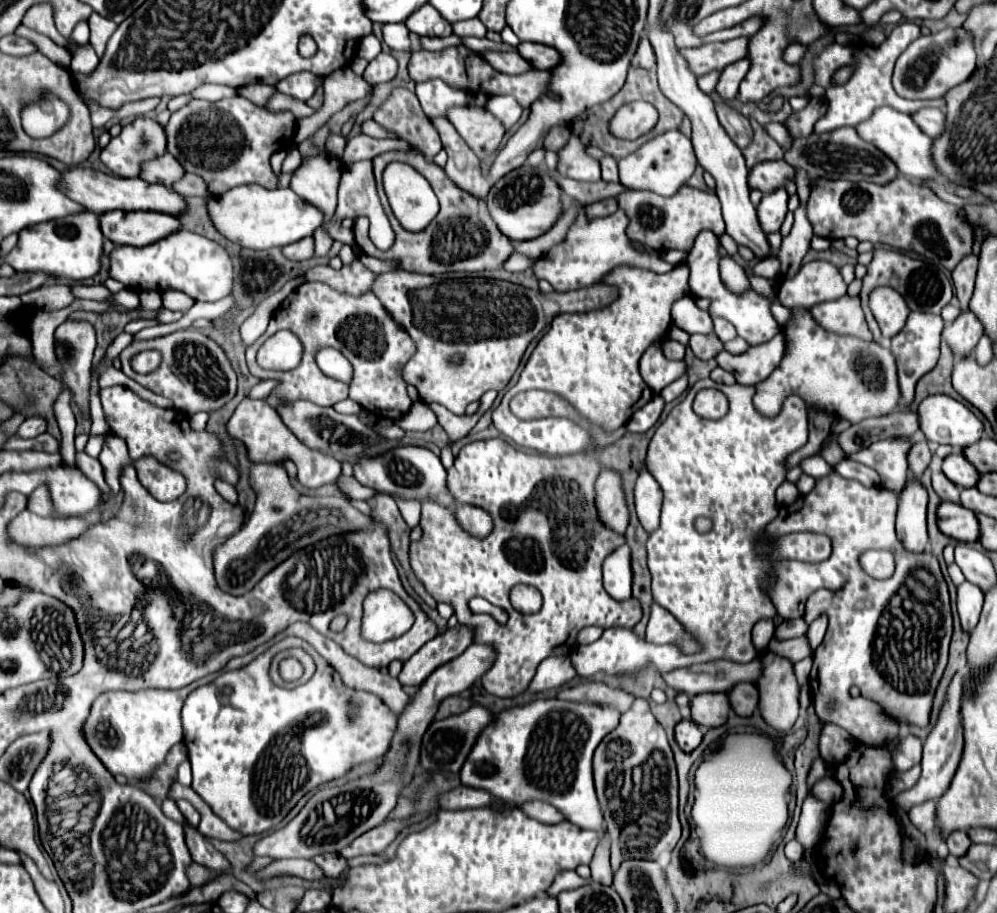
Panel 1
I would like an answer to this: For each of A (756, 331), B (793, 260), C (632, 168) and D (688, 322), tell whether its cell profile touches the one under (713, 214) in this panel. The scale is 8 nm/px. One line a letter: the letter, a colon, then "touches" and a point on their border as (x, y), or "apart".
A: touches (699, 233)
B: apart
C: touches (658, 193)
D: apart

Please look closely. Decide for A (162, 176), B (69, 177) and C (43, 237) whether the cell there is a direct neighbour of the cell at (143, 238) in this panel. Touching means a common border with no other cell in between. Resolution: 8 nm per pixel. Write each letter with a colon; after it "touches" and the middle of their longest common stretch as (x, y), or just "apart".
A: apart
B: touches (139, 210)
C: touches (100, 227)

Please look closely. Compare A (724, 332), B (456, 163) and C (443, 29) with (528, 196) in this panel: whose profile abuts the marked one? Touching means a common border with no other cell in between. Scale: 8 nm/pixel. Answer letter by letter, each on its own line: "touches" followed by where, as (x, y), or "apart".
A: apart
B: touches (488, 191)
C: apart

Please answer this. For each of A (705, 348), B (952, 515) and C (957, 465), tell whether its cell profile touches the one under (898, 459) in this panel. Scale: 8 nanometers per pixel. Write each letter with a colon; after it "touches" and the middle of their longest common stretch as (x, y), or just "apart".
A: apart
B: apart
C: apart

